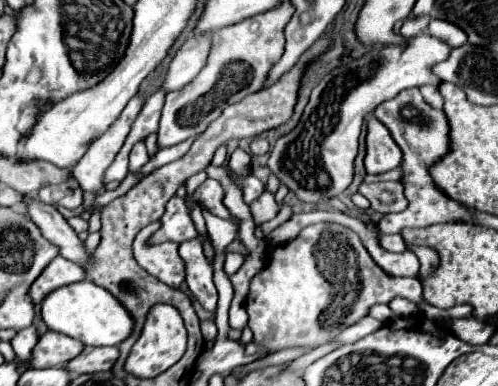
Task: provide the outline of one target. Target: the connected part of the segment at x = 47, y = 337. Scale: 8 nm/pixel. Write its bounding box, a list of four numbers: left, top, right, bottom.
[31,332,85,368]

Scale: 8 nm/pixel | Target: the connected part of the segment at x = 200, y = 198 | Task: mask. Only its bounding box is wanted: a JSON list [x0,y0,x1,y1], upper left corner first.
[193,178,233,218]

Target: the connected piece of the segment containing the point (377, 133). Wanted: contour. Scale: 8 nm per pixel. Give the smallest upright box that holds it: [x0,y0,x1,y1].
[367,114,402,174]

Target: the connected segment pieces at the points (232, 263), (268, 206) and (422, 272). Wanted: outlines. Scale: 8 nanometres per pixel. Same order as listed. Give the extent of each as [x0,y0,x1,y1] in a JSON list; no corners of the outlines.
[[224,252,245,276],[250,190,281,226],[413,248,437,281]]

